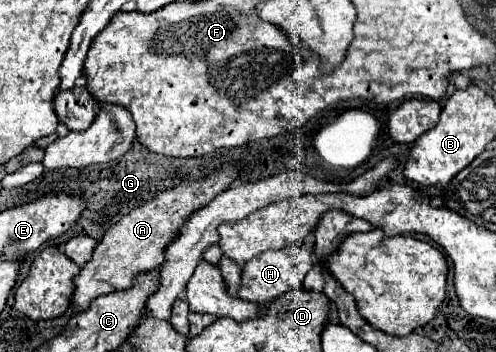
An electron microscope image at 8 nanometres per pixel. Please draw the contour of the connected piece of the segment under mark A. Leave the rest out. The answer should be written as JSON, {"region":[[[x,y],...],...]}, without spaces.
{"region":[[[228,163],[218,173],[214,173],[210,179],[188,181],[188,183],[184,181],[176,189],[158,193],[150,203],[132,209],[126,217],[122,217],[120,223],[112,225],[110,231],[106,231],[106,235],[102,237],[100,245],[96,245],[92,259],[84,265],[80,275],[74,279],[74,285],[76,285],[74,301],[72,301],[74,313],[88,309],[90,301],[96,299],[98,295],[106,295],[112,291],[122,291],[122,289],[132,287],[134,275],[160,267],[164,263],[166,245],[178,237],[178,231],[186,223],[186,219],[194,211],[198,211],[198,207],[204,207],[210,199],[222,193],[236,179],[236,173],[238,169],[232,163]]]}

